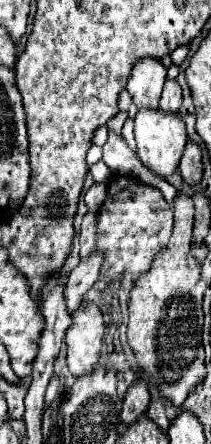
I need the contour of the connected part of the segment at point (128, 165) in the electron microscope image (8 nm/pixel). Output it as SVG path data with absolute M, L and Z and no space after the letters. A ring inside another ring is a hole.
M111 132L109 140L103 148L103 160L107 166L119 174L125 176L139 176L143 182L149 182L151 186L157 186L169 203L173 203L178 190L157 174L151 174L151 170L137 158L137 154L127 146L125 138L121 134Z

